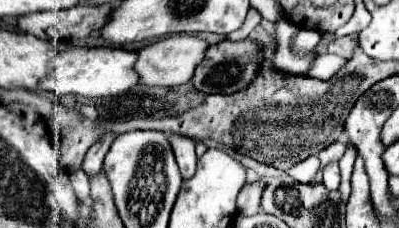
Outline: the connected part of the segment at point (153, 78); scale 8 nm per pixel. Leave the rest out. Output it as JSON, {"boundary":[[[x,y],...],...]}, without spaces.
{"boundary":[[[172,35],[164,37],[156,43],[146,45],[138,51],[138,59],[134,63],[134,71],[140,77],[142,85],[158,85],[158,87],[176,87],[182,83],[188,83],[194,75],[194,69],[198,61],[202,61],[202,55],[206,51],[208,43],[198,39],[196,35]]]}

